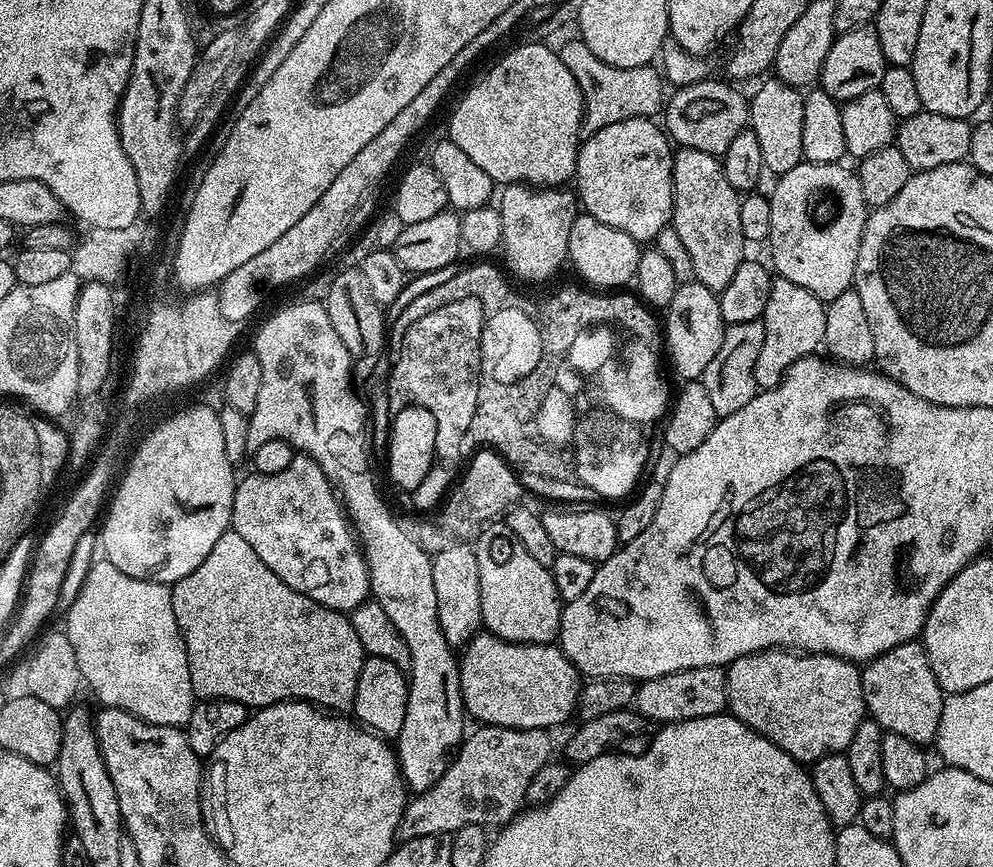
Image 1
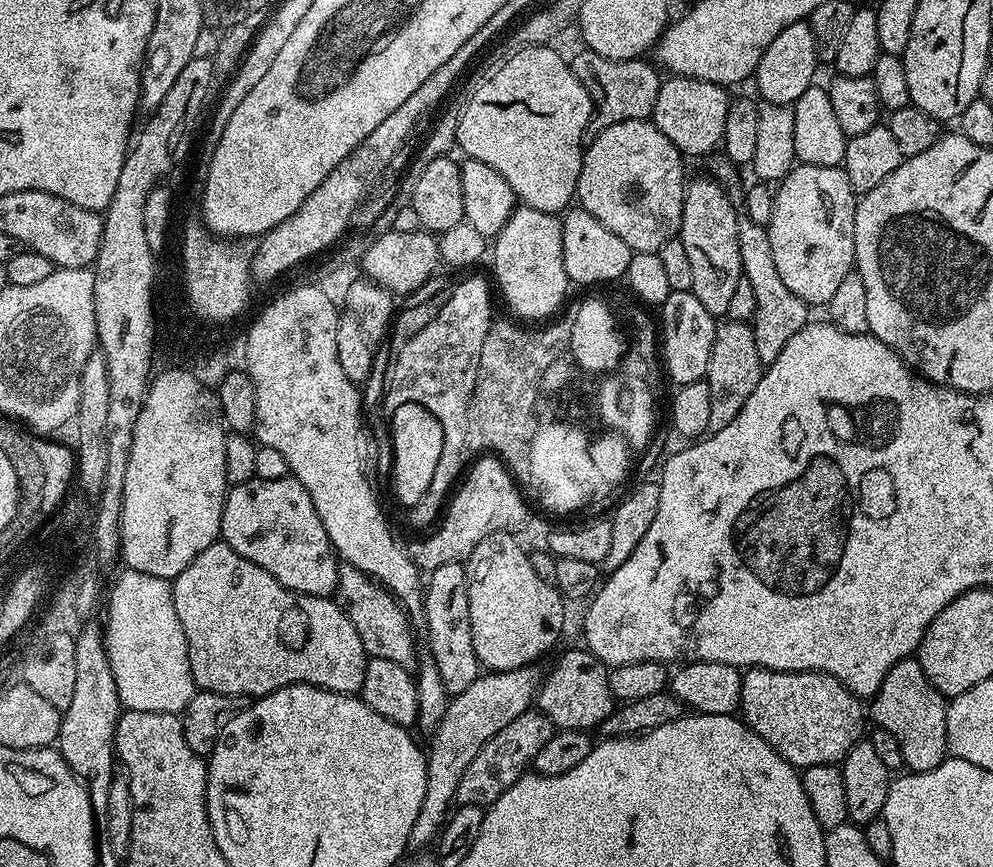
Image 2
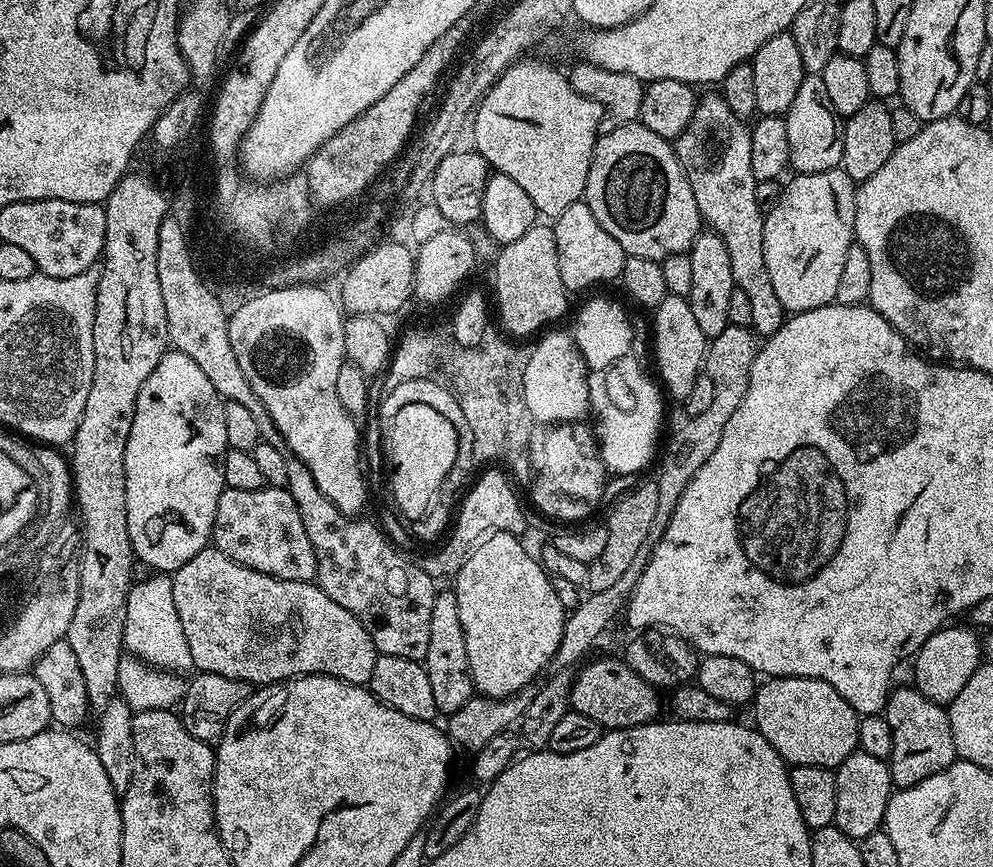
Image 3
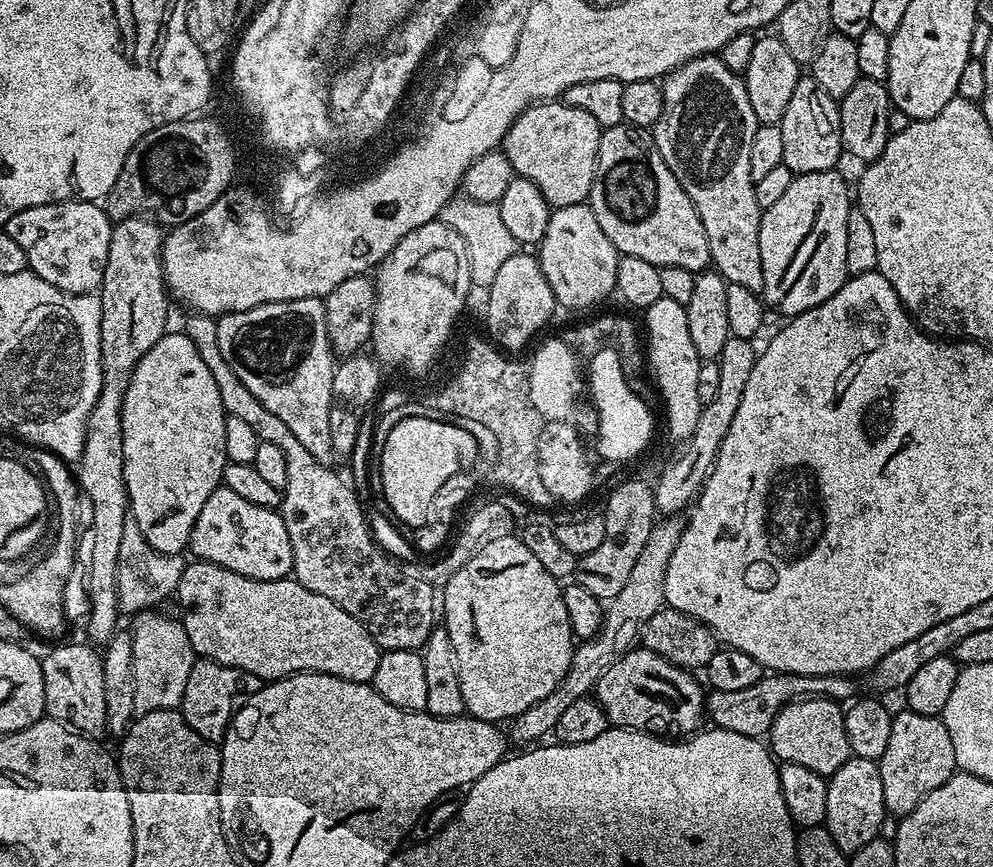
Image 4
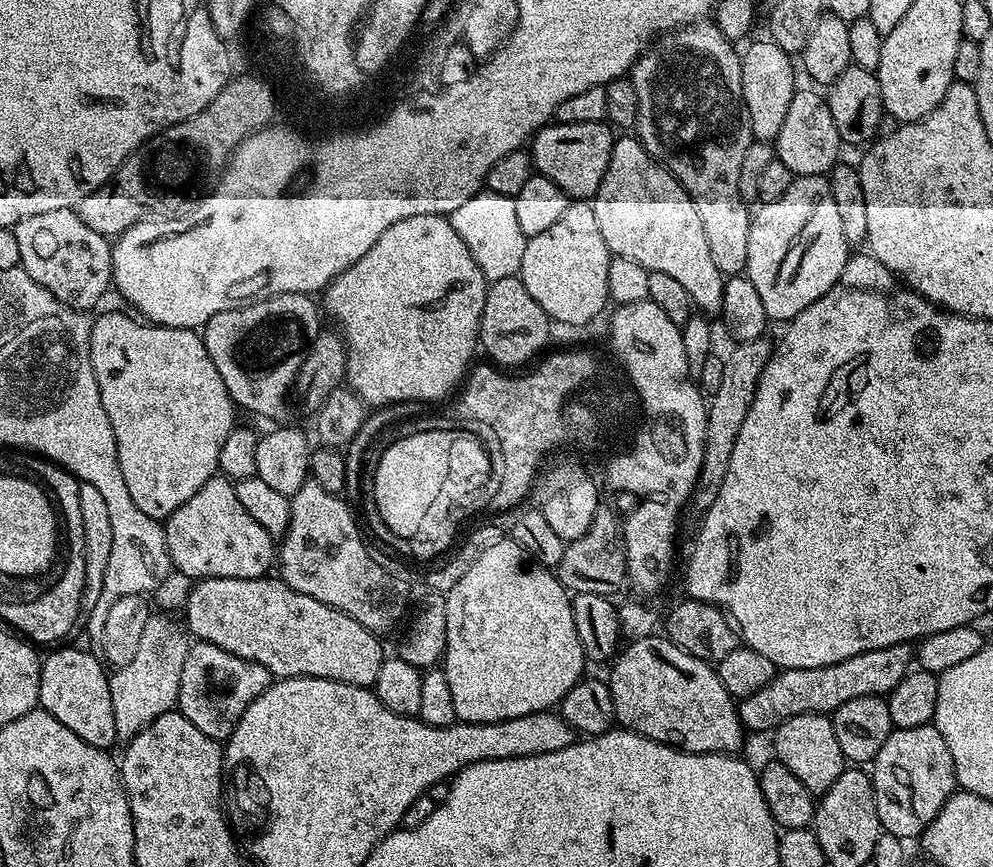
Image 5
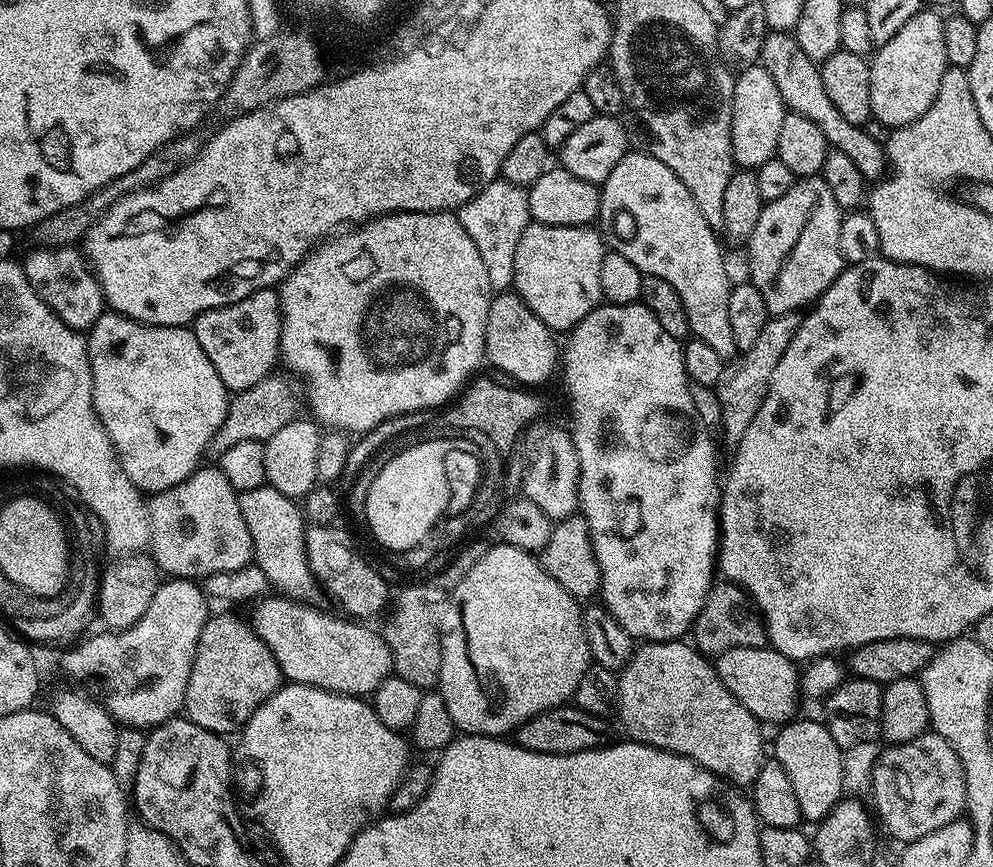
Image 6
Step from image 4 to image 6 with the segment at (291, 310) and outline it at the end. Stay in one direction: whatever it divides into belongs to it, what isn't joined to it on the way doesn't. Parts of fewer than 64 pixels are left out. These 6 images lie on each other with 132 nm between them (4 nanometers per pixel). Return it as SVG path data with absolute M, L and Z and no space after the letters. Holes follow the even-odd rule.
M275 287L259 288L254 294L233 304L218 306L198 314L190 327L198 338L198 346L206 350L206 358L218 370L218 378L229 393L250 390L254 382L273 375L272 368L281 359L280 331L284 317L280 311L280 293Z

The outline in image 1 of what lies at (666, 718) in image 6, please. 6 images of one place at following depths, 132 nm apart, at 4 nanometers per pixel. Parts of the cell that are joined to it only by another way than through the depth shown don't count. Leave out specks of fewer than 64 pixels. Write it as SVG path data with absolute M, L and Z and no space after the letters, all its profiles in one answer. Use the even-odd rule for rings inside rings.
M481 630L464 646L459 662L464 711L481 725L553 730L577 711L582 677L555 643L511 644Z

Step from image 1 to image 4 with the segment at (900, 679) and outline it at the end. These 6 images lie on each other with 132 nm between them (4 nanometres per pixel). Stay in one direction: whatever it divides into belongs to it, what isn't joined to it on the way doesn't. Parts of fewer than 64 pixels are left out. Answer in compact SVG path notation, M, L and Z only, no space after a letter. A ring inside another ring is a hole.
M907 710L893 715L890 742L886 742L886 754L880 756L878 763L884 806L896 818L915 810L930 790L938 790L957 771L954 742L950 742L950 730L946 730L943 719Z

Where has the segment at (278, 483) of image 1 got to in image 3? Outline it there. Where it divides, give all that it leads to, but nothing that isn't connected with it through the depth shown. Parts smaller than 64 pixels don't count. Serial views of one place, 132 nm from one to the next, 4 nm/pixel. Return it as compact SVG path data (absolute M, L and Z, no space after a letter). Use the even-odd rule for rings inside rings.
M265 486L258 490L234 490L225 487L223 494L218 498L218 510L212 527L211 543L235 564L241 564L250 570L270 574L279 580L315 581L316 555L314 546L310 546L310 538L306 538L306 526L302 526L302 516L298 514L298 508L294 506L294 498L287 488Z

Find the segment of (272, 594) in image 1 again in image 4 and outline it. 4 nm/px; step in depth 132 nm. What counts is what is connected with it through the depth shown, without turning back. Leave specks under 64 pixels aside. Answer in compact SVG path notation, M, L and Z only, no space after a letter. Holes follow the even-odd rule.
M193 559L185 563L174 596L180 599L180 608L184 611L182 623L197 657L246 670L262 682L282 680L298 672L324 672L328 676L366 684L374 678L374 670L378 670L382 650L374 638L370 638L362 622L346 614L342 606L334 606L330 598L306 590L306 586L294 578L255 580L217 564Z

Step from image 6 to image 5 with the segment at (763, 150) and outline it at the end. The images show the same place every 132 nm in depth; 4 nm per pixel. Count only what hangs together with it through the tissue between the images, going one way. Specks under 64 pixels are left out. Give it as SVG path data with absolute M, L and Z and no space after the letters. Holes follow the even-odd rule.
M763 38L764 40L760 40L757 44L752 44L748 49L743 49L741 58L740 58L740 73L742 74L742 94L744 95L744 101L746 102L746 110L750 114L750 126L752 127L753 137L757 140L766 140L769 142L775 141L776 135L778 134L778 130L782 130L782 121L786 119L786 110L790 106L790 98L794 98L794 94L798 90L798 83L796 84L796 72L798 76L798 68L792 65L793 57L789 55L789 53L781 50L779 46L777 46L773 40L770 38Z

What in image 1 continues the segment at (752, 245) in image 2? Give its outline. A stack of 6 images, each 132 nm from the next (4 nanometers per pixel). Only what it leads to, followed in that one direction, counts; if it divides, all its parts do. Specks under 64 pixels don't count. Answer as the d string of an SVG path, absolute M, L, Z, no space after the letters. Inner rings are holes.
M777 275L770 286L770 298L766 302L764 321L764 337L762 338L762 354L758 354L758 362L754 362L754 378L757 389L773 388L782 382L794 362L804 356L811 356L824 342L826 334L825 301L819 300L810 290L802 286L794 286L786 277Z

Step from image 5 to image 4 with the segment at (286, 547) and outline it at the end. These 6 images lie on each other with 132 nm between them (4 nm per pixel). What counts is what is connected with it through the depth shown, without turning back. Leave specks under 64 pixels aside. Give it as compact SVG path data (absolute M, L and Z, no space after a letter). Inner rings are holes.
M192 314L189 317L189 320L182 324L182 331L190 338L190 342L194 342L202 362L206 362L206 367L210 369L210 375L218 385L218 398L222 398L225 413L245 420L260 435L263 443L278 446L278 450L282 450L282 455L286 457L286 486L282 490L278 511L282 522L286 522L286 534L290 534L290 548L294 550L292 563L294 579L302 586L306 586L306 590L322 594L322 598L330 598L334 606L342 606L346 614L358 618L358 622L362 622L370 638L374 638L374 642L381 650L389 652L423 649L438 620L437 589L430 582L425 582L423 578L413 574L409 565L391 560L376 545L376 540L368 529L368 520L364 517L365 505L356 497L356 490L351 483L345 477L343 480L335 472L335 467L318 462L318 458L314 458L314 454L310 454L310 450L306 450L306 446L302 446L302 442L294 438L290 426L286 426L282 418L270 414L270 410L266 410L266 406L262 406L262 402L258 402L258 398L254 398L254 394L246 390L242 378L238 378L238 374L230 370L230 362L222 358L222 349L218 346L216 320L203 314Z

